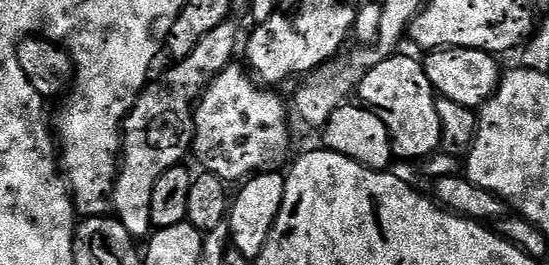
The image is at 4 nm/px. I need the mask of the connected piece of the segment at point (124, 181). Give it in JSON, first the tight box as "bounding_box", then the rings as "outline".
{"bounding_box":[111,20,238,239],"outline":[[[227,20],[219,24],[219,28],[207,32],[191,56],[174,61],[173,67],[158,82],[150,81],[137,97],[137,103],[129,110],[123,123],[111,210],[134,239],[144,239],[153,226],[151,192],[155,188],[155,180],[159,180],[167,168],[182,165],[186,161],[185,154],[187,158],[190,153],[194,136],[193,112],[201,91],[216,74],[223,72],[234,61],[233,53],[236,50],[238,53],[237,26],[233,20]]]}

